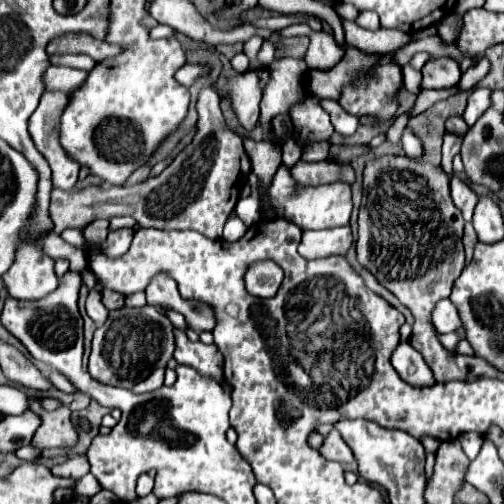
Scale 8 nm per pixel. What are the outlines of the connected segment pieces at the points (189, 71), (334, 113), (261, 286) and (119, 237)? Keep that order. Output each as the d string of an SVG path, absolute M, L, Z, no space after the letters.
M190 66L190 68L180 68L180 70L176 70L176 74L174 74L174 80L178 82L178 84L182 84L182 86L190 86L198 76L204 76L206 74L206 68L204 66Z
M322 99L321 106L330 114L336 132L343 136L354 134L360 124L359 117L347 113L337 101L332 99Z
M272 260L256 262L246 272L246 290L254 296L268 298L278 292L282 278L284 278L282 268L278 264L274 264Z
M120 228L120 230L110 232L106 242L102 244L102 252L106 252L106 256L122 256L122 252L130 248L132 236L134 236L132 228Z

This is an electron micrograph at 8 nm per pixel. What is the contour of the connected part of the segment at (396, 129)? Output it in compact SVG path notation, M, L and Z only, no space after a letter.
M411 109L405 113L402 113L400 116L398 116L398 118L396 118L394 124L392 124L392 126L386 132L386 138L388 141L400 141L403 130L405 129L405 126L408 123L408 120L410 119L410 112Z

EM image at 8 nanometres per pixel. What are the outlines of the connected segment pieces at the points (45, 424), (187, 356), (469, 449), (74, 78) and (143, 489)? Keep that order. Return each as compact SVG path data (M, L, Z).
M30 400L30 410L34 410L42 418L42 426L38 428L38 432L30 442L36 450L56 448L56 446L70 448L78 442L78 432L72 422L72 414L66 406L56 408L54 412L46 412L46 408L38 404L38 400Z
M174 328L176 350L174 360L178 364L188 364L202 372L204 376L214 376L222 380L222 354L216 346L206 346L202 342L190 342L184 330Z
M466 432L466 434L462 434L462 436L460 436L460 440L458 440L458 442L462 444L462 450L466 452L466 456L468 456L470 460L474 460L474 458L478 456L480 448L482 448L484 438L482 438L482 436L478 436L476 432Z
M50 66L44 76L44 82L46 82L46 90L70 92L70 90L78 88L84 78L86 78L84 70L76 70L76 68L68 68L68 66Z
M142 474L138 478L138 484L136 484L136 494L138 496L148 496L152 492L152 488L154 488L154 478L150 478L148 474Z

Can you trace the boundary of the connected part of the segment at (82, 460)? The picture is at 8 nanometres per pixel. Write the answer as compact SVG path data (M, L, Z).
M84 454L68 458L66 462L62 462L62 464L52 468L52 474L56 474L56 476L70 476L70 478L82 478L88 472L90 472L90 464L88 464Z

